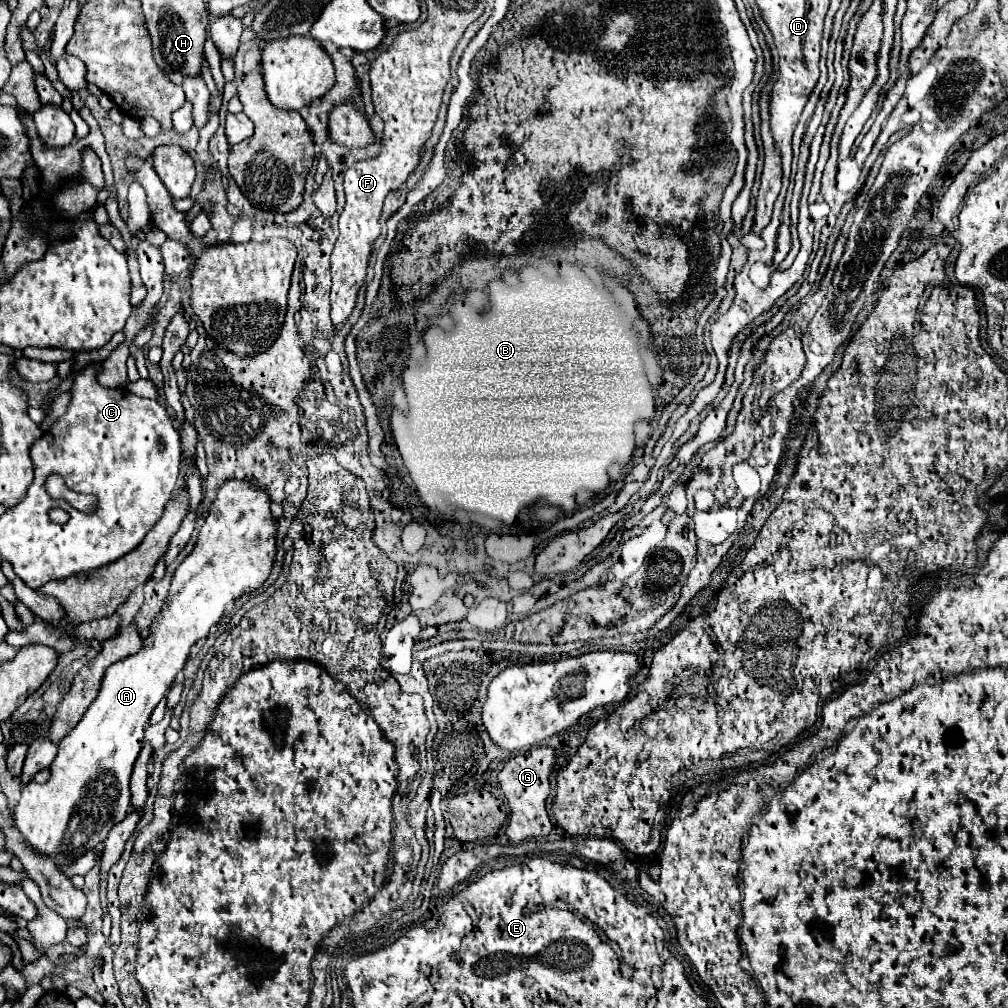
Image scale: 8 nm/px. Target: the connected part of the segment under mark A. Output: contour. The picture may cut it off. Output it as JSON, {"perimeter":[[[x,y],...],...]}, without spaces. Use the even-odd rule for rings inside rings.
{"perimeter":[[[236,477],[228,479],[216,491],[216,499],[208,509],[208,517],[204,525],[200,527],[194,549],[174,571],[168,597],[150,625],[150,633],[144,639],[144,647],[136,655],[130,655],[128,659],[122,659],[106,669],[98,697],[88,707],[82,721],[72,729],[72,733],[68,733],[60,741],[58,755],[50,765],[48,783],[28,787],[26,801],[30,797],[30,805],[14,807],[16,827],[24,833],[24,837],[36,851],[44,855],[52,855],[56,863],[72,863],[88,849],[94,849],[98,843],[102,843],[108,837],[108,831],[116,823],[120,823],[124,815],[128,815],[128,811],[132,809],[130,775],[134,761],[142,751],[144,727],[148,725],[154,707],[170,691],[176,675],[186,667],[192,645],[208,637],[210,627],[220,623],[220,619],[224,617],[228,603],[234,603],[236,599],[250,595],[252,591],[264,585],[268,575],[272,573],[274,559],[276,559],[276,521],[270,513],[270,495],[254,481],[236,479]]]}

